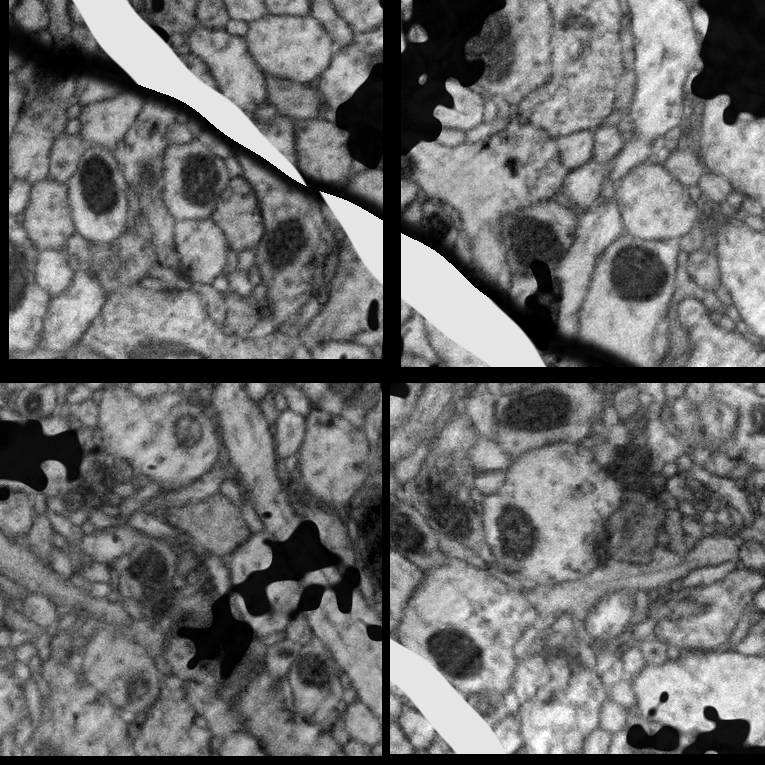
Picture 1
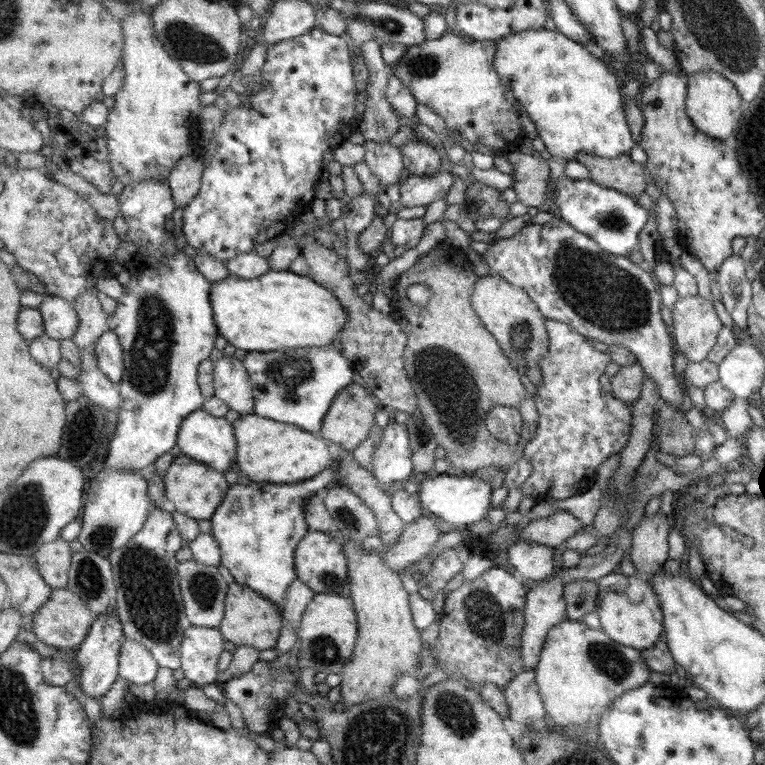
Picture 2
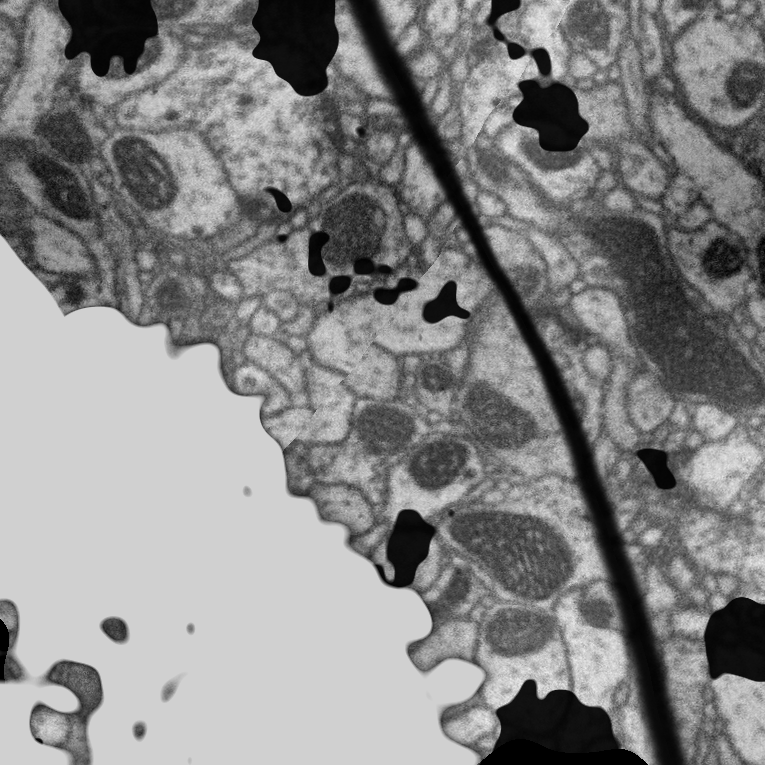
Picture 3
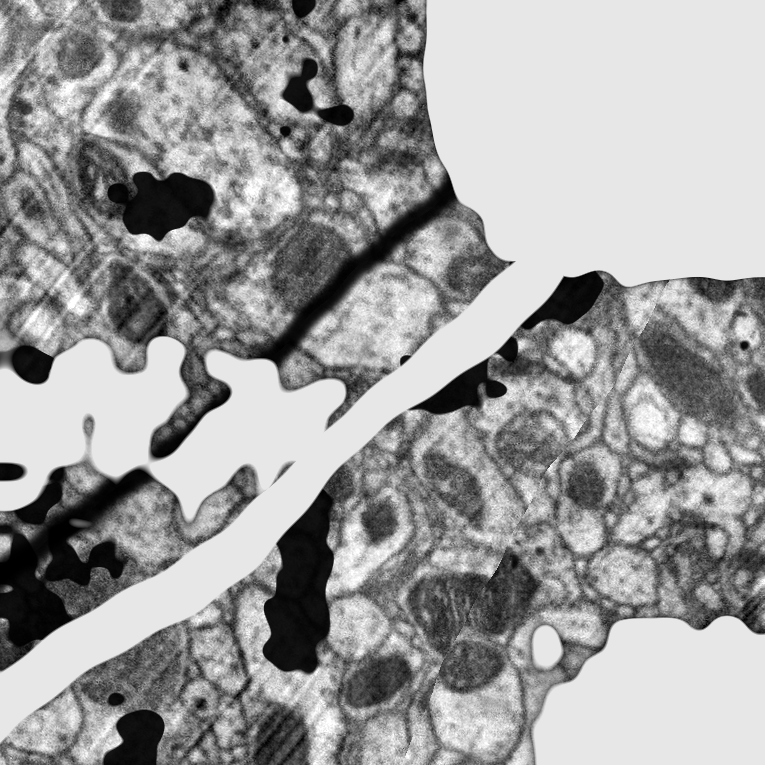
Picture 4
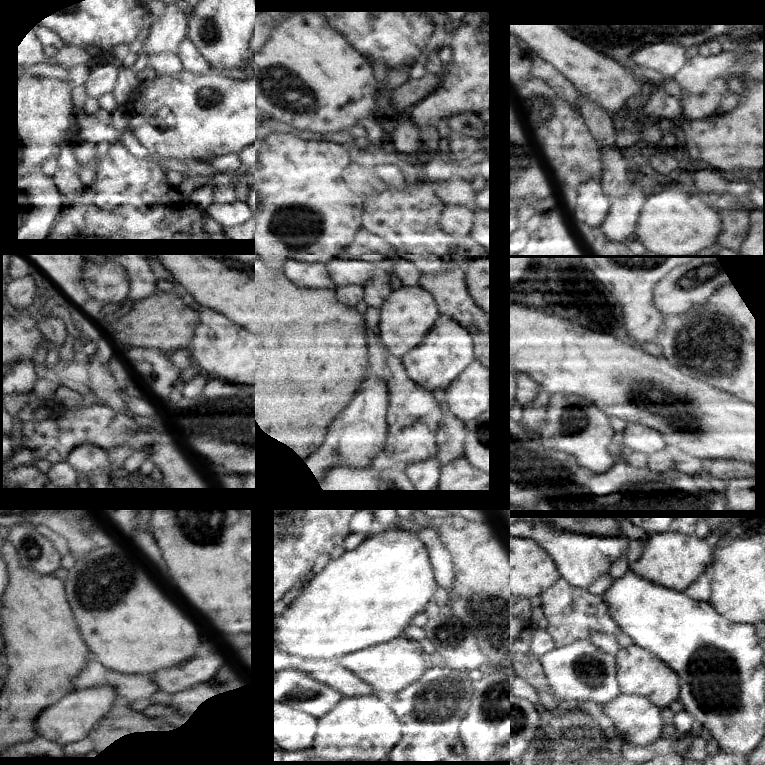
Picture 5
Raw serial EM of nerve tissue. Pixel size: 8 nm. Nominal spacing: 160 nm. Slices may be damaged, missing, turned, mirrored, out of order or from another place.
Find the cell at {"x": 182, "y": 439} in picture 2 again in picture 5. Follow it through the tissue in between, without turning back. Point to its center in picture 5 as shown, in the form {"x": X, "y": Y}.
{"x": 584, "y": 559}

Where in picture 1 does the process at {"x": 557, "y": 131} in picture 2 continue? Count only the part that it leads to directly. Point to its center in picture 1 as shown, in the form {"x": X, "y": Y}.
{"x": 154, "y": 434}

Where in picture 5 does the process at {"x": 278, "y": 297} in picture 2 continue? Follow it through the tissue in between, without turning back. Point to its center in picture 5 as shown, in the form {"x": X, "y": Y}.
{"x": 368, "y": 595}

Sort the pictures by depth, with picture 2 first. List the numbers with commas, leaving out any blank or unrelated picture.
2, 1, 5, 3, 4

